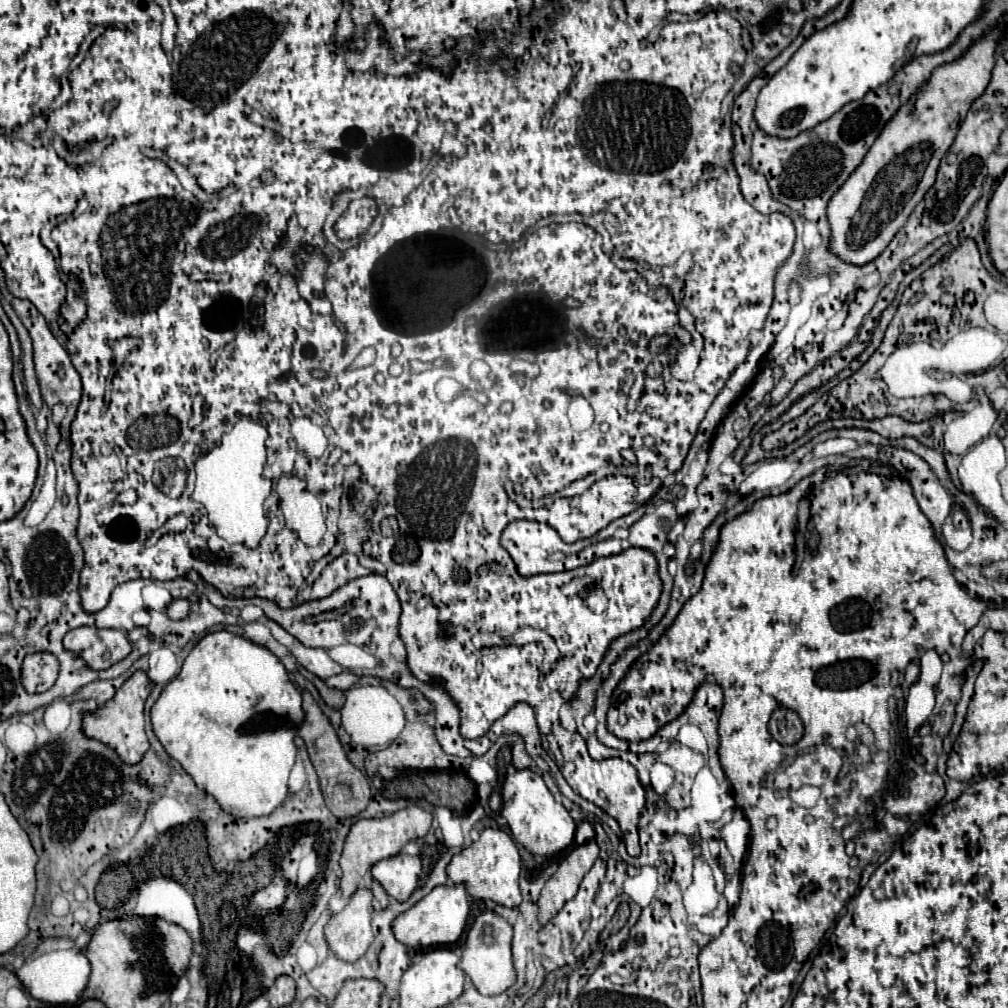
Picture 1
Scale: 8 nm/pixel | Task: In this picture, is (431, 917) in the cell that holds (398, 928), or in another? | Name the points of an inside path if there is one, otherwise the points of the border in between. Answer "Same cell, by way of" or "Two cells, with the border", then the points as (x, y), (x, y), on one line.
Same cell, by way of (429, 920)

